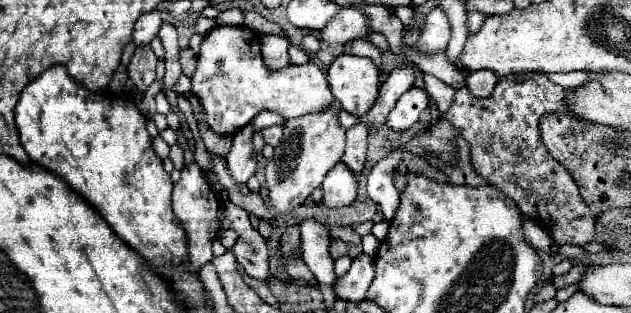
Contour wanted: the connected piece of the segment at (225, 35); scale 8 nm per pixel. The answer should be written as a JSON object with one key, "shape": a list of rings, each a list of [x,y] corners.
{"shape":[[[215,27],[205,35],[201,51],[197,55],[197,69],[191,77],[191,95],[195,95],[203,105],[205,121],[217,135],[235,135],[261,111],[275,111],[285,119],[295,119],[307,113],[325,111],[333,103],[327,79],[315,63],[309,61],[305,65],[289,65],[285,69],[271,71],[261,59],[259,37],[251,33],[247,27]]]}

